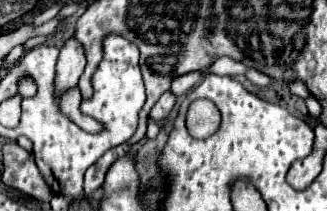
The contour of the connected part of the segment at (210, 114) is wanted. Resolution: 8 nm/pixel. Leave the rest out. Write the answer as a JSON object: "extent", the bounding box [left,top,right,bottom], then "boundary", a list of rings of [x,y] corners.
{"extent":[186,99,220,138],"boundary":[[[199,99],[189,106],[186,126],[190,136],[208,138],[218,130],[218,124],[220,124],[220,112],[210,100]]]}

